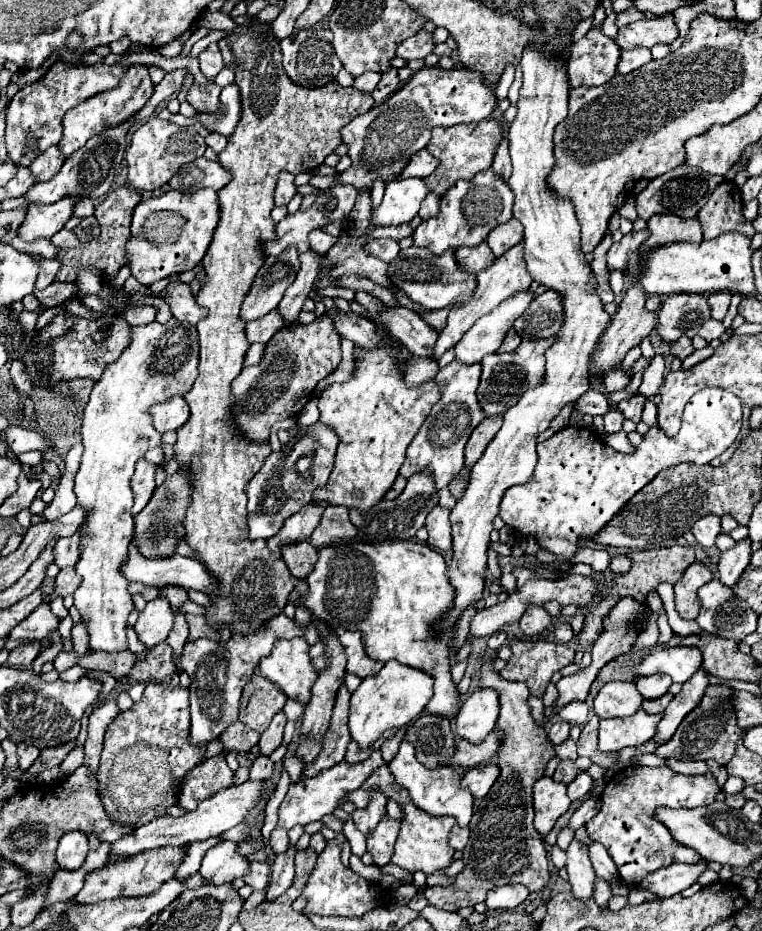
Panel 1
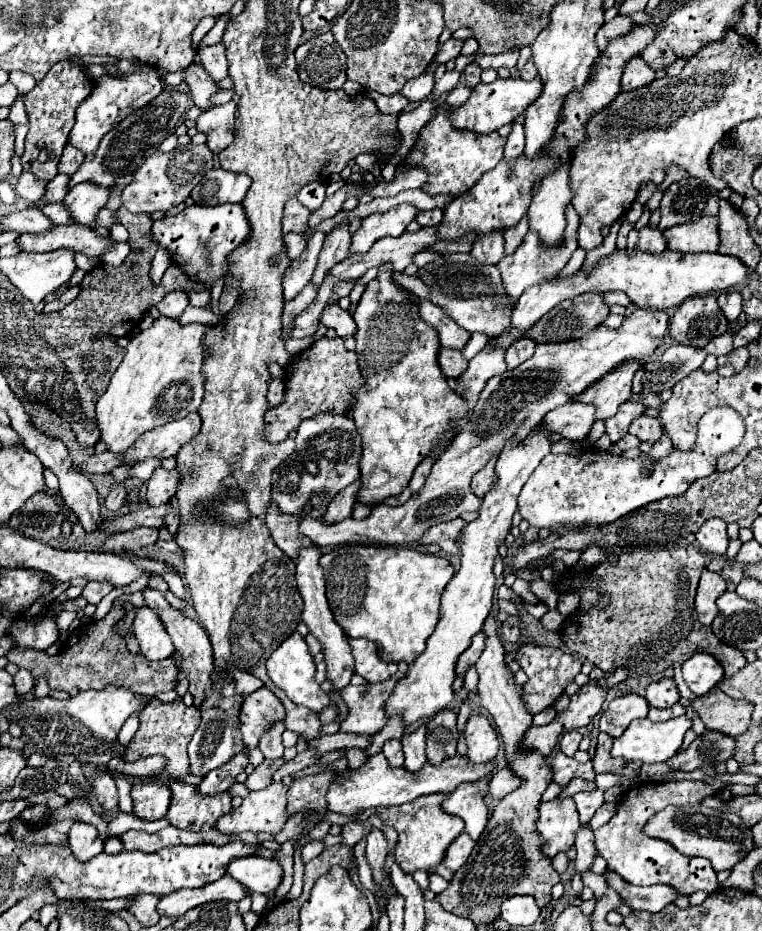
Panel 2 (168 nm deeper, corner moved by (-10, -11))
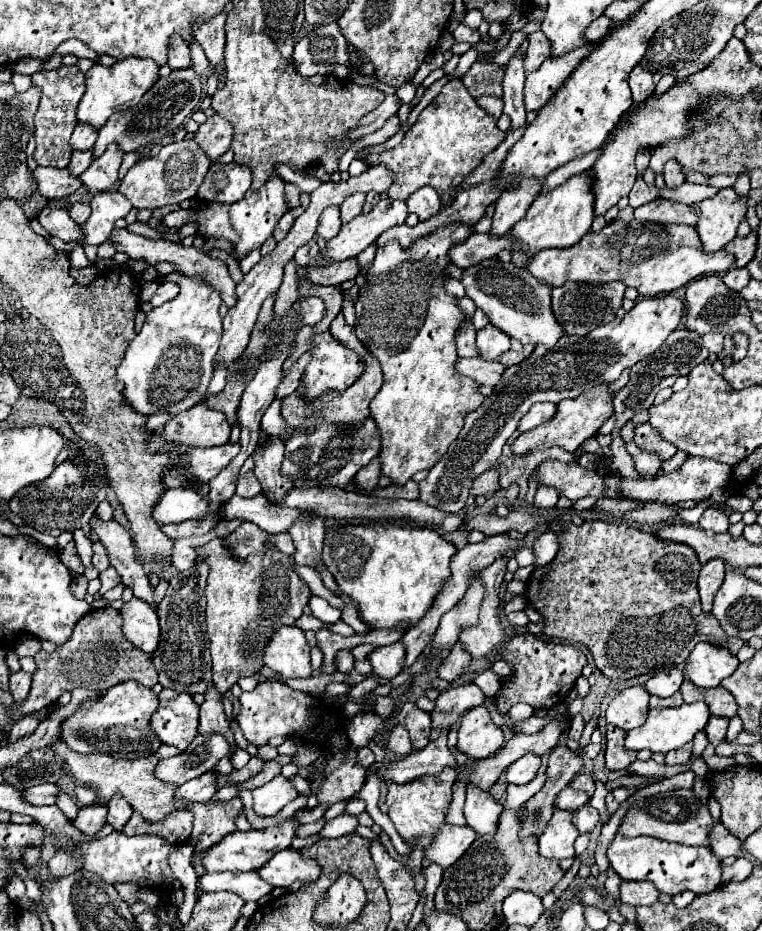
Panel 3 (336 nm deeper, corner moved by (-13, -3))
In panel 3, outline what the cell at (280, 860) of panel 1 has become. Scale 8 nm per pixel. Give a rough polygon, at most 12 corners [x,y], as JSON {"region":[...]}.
{"region":[[340,814],[326,822],[322,838],[342,838],[356,830],[358,818]]}

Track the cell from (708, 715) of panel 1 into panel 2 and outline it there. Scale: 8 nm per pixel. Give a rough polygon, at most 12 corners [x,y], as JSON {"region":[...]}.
{"region":[[723,732],[697,736],[669,768],[697,770],[735,756],[735,738]]}

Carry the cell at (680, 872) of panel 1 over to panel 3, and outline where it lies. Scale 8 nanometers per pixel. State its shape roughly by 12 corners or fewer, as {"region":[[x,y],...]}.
{"region":[[622,882],[620,902],[650,906],[658,890],[650,882]]}

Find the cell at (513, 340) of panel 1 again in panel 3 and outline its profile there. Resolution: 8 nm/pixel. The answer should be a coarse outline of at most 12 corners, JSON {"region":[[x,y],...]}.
{"region":[[512,340],[510,350],[502,354],[504,366],[520,364],[532,354],[534,344],[524,346]]}

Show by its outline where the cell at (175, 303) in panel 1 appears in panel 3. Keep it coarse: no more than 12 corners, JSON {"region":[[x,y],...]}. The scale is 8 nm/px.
{"region":[[162,282],[150,304],[164,304],[178,294],[174,282]]}

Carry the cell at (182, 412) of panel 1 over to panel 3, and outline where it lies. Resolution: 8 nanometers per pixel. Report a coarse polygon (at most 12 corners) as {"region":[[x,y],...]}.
{"region":[[204,402],[148,440],[152,452],[222,446],[230,422]]}

